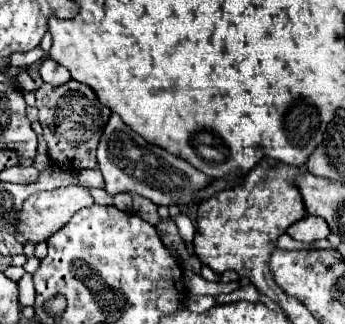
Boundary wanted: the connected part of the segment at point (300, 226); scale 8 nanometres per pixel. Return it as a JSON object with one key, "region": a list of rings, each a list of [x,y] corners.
{"region":[[[305,216],[287,228],[287,234],[299,242],[315,242],[329,236],[329,226],[319,216]]]}

